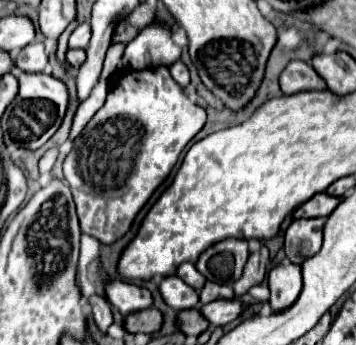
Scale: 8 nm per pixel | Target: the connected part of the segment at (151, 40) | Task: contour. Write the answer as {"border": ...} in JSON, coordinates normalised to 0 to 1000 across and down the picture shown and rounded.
{"border":[[[430,64],[399,84],[354,136],[354,183],[371,200],[478,194],[506,171],[511,136],[483,119],[463,67]]]}

